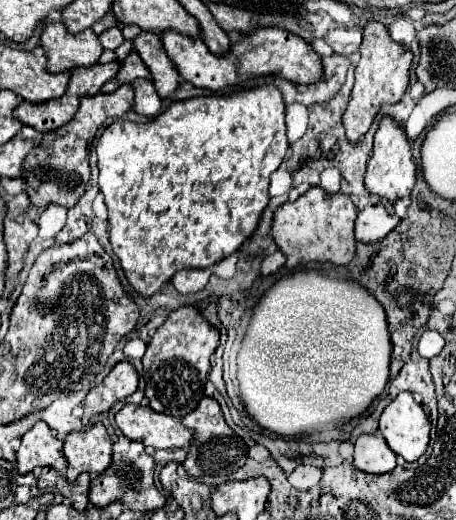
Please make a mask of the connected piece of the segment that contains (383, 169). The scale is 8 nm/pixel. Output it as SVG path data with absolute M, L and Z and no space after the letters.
M382 118L382 122L380 122L380 128L374 136L374 148L372 148L372 156L368 160L364 182L366 182L366 190L370 194L386 198L392 204L404 196L410 196L410 192L416 184L416 164L412 162L410 142L408 142L404 130L392 118Z

